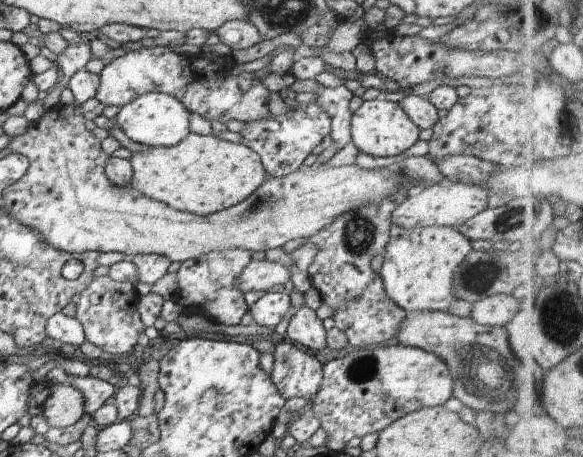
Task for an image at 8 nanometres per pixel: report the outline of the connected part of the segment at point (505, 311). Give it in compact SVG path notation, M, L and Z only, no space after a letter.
M510 293L490 294L473 302L471 317L485 326L504 326L518 313L521 303Z

